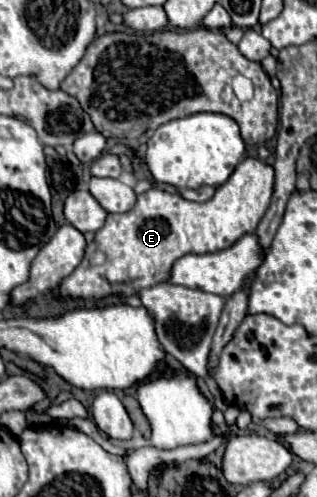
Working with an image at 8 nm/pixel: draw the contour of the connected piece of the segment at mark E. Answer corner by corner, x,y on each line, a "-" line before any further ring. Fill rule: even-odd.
245,158
235,168
235,174
231,174
231,178
223,186
219,186
215,196
207,202
191,202
191,200
181,198
179,194
169,194
169,192
151,188
137,196
137,204
133,206
131,212
107,216
105,226
99,232
95,232
95,240
93,240
93,244
89,244
81,264
75,268
75,272
71,276
67,276
63,280
63,284
59,286
59,292
63,296
87,298
87,300
95,298
97,300
97,298
103,298
103,296
115,294
115,292
135,294
135,290
165,282
167,274
177,258
185,256
189,252
193,252
193,254
217,252
217,250
223,250
223,248
229,248
231,244
235,244
243,234
255,232
259,220
265,216
265,212
271,204
273,188
275,188
275,170
273,170
273,166
269,166
267,162
263,162
259,158
-
97,250
105,256
103,264
99,264
99,266
97,266

